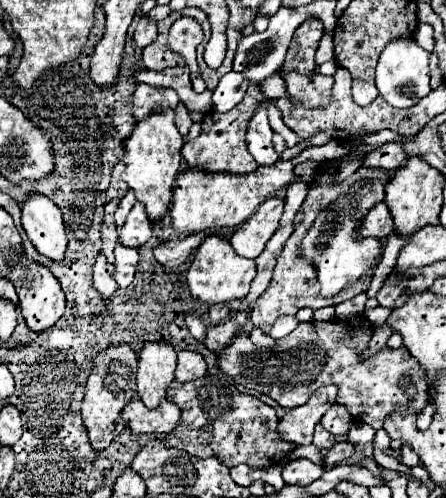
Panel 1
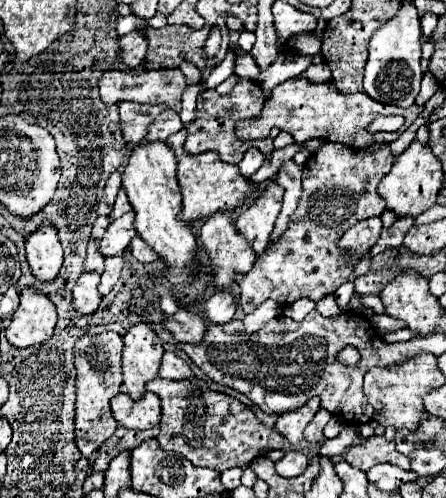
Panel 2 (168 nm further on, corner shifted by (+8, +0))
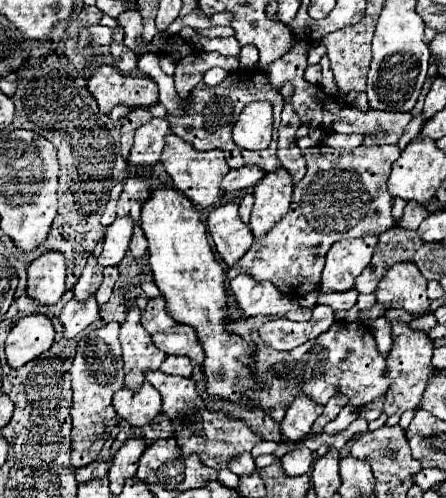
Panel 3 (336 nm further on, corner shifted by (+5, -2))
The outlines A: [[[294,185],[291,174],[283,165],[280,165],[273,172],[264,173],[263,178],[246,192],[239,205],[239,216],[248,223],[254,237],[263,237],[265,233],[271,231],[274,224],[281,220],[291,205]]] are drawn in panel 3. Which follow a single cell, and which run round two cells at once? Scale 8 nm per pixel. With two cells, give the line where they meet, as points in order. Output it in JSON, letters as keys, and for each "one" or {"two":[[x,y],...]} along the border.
{"A":{"two":[[250,191],[253,197],[253,204],[249,222]]}}

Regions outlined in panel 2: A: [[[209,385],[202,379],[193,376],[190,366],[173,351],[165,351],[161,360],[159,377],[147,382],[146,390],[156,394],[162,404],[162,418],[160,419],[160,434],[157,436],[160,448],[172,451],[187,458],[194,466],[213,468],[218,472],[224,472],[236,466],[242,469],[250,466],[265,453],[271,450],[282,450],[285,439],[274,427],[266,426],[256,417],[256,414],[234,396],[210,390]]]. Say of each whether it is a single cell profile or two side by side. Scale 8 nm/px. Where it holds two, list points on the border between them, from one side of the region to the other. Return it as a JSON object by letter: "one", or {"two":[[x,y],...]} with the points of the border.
{"A":{"two":[[192,375],[184,379],[158,377]]}}

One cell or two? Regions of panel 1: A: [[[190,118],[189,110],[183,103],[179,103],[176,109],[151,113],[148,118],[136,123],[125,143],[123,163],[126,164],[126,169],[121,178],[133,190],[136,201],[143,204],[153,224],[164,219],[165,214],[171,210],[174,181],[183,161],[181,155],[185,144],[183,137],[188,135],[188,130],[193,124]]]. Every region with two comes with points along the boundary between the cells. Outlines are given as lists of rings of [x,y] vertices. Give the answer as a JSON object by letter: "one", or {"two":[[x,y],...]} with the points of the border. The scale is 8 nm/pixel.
{"A":{"two":[[175,109],[174,123],[177,130],[183,136]]}}

